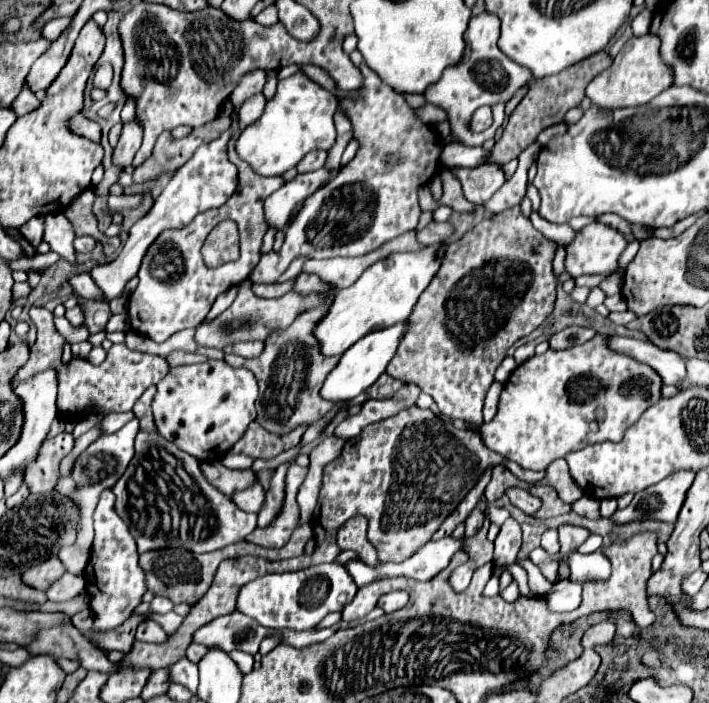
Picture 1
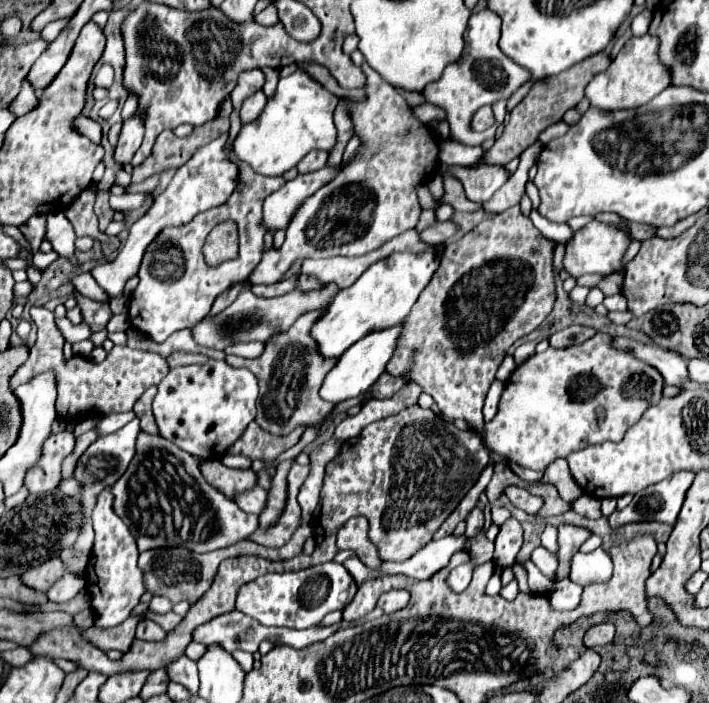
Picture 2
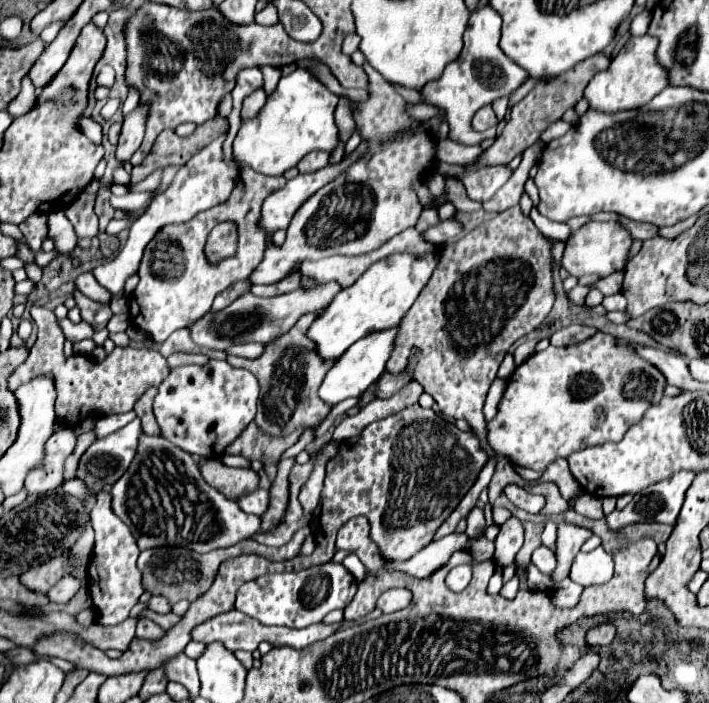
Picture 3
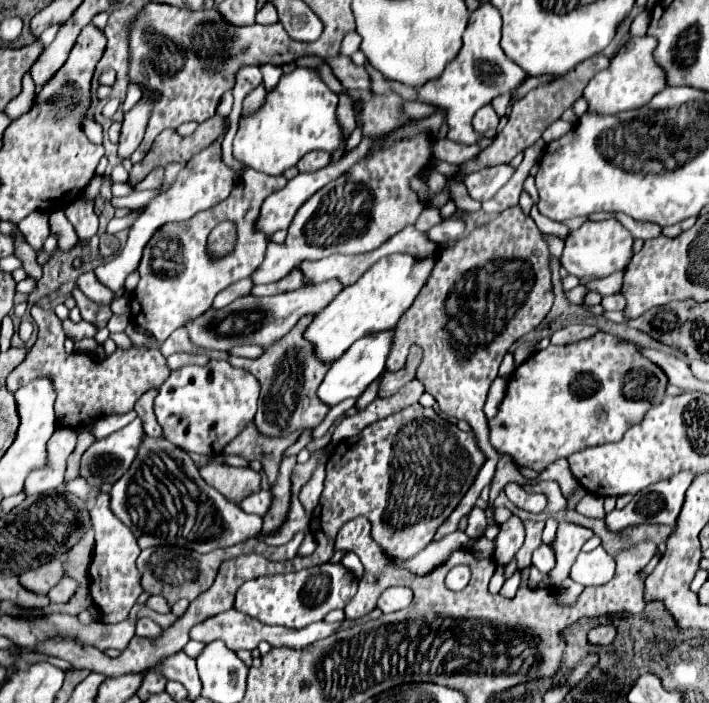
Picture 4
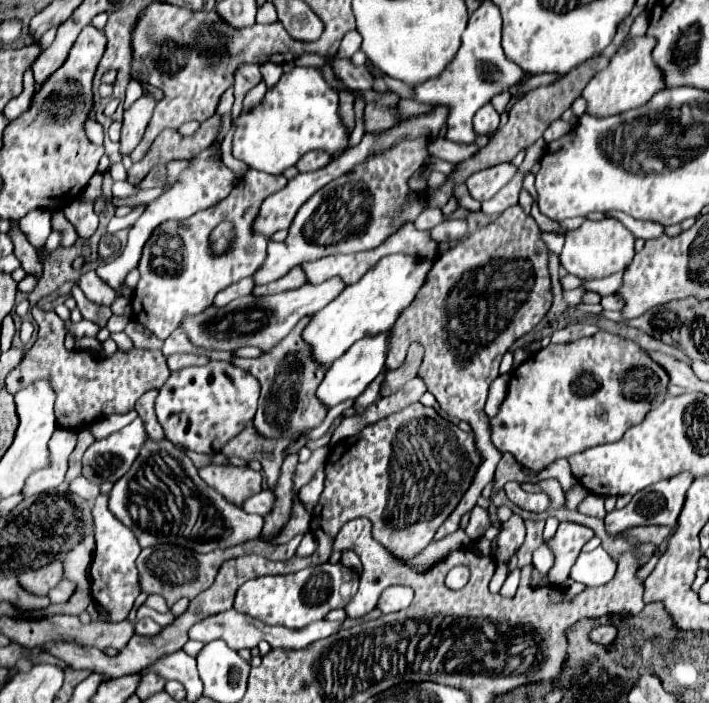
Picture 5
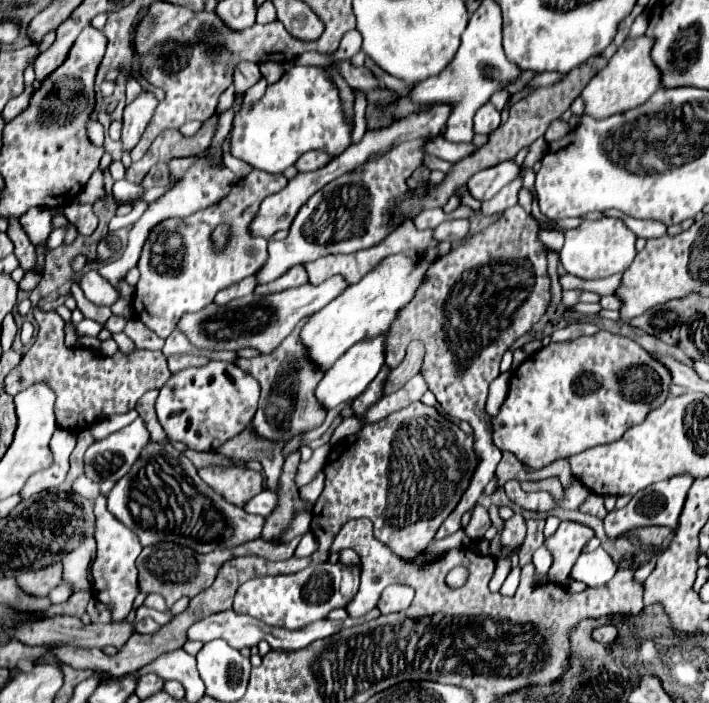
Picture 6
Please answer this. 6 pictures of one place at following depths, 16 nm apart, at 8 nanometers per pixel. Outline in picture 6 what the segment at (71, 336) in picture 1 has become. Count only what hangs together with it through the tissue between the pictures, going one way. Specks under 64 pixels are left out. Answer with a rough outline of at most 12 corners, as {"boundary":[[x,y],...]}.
{"boundary":[[90,319],[74,324],[80,338],[97,337],[103,329]]}

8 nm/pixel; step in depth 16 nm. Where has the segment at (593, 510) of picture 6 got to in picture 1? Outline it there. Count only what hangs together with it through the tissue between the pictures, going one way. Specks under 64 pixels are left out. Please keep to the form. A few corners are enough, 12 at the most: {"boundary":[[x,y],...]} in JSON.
{"boundary":[[582,496],[572,510],[586,518],[600,518],[600,502]]}

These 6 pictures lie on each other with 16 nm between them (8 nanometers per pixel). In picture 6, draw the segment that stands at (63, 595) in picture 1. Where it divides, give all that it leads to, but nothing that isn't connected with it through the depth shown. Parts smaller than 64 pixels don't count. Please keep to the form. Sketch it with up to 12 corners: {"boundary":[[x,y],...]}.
{"boundary":[[62,584],[48,594],[52,604],[66,602],[72,594],[72,584]]}

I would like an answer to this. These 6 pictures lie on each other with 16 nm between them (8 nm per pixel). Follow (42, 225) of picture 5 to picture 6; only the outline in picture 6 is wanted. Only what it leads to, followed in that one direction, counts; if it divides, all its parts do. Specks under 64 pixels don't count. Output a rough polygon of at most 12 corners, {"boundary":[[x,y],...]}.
{"boundary":[[32,208],[20,226],[34,246],[46,242],[52,232],[50,210]]}

